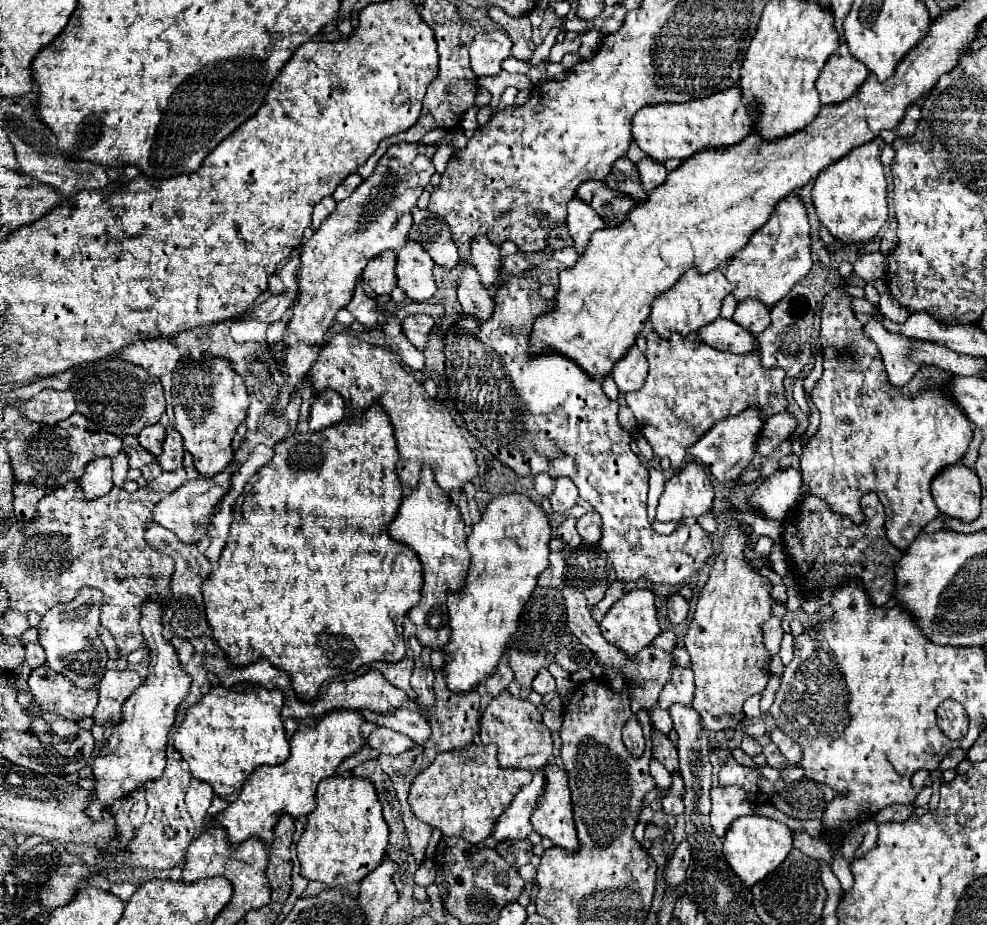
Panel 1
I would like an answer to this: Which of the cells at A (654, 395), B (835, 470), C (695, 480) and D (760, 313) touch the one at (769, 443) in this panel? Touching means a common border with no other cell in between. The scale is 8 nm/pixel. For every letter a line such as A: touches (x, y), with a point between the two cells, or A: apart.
A: touches (775, 414)
B: apart
C: apart
D: apart

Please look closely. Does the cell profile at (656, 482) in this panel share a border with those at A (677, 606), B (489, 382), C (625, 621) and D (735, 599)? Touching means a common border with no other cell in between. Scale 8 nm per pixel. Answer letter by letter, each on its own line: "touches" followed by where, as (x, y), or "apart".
A: apart
B: touches (646, 499)
C: apart
D: apart

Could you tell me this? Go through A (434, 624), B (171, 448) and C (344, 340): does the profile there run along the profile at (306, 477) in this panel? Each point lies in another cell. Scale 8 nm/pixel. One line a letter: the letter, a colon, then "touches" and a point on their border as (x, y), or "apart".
A: touches (412, 550)
B: apart
C: touches (393, 435)

